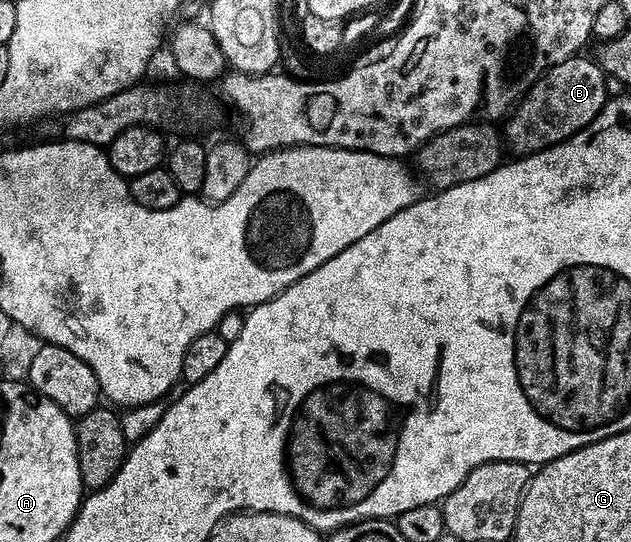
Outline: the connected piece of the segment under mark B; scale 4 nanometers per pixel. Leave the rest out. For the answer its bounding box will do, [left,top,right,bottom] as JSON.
[502,56,609,154]

